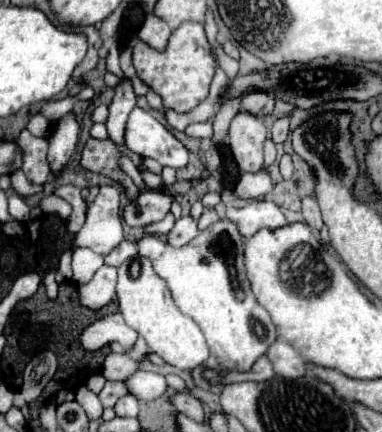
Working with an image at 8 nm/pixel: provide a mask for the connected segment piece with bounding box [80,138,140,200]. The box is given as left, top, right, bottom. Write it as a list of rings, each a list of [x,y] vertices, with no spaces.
[[[90,138],[84,146],[80,164],[90,170],[90,172],[98,172],[104,174],[108,178],[112,178],[114,182],[118,182],[124,188],[124,194],[128,196],[128,200],[136,200],[136,196],[140,196],[136,184],[132,182],[132,178],[120,168],[120,150],[118,146],[106,138],[106,140],[96,140]]]

